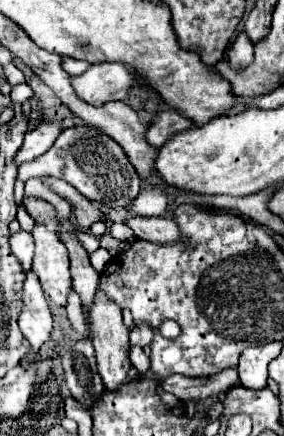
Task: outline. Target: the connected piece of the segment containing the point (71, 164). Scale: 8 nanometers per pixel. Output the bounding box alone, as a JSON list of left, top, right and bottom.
[18,126,140,206]

